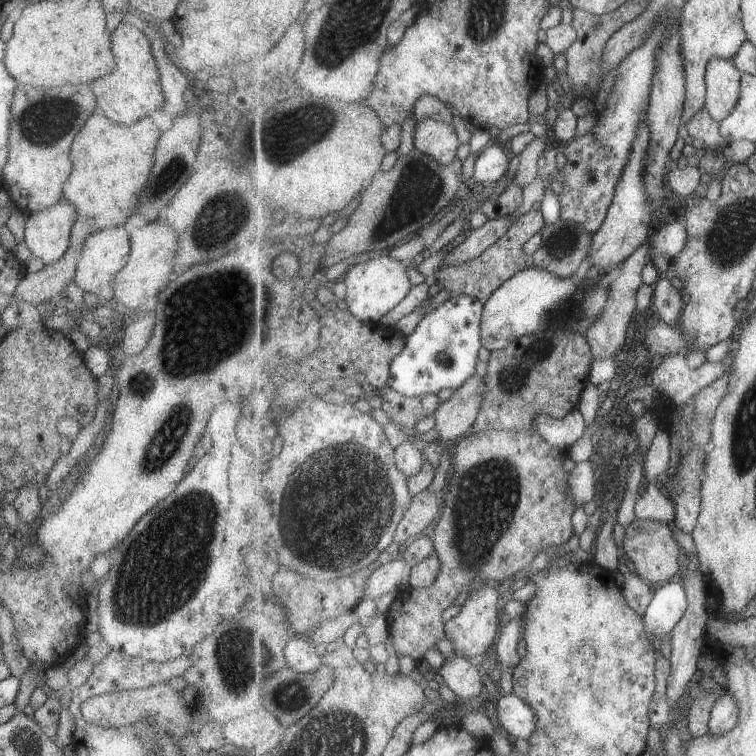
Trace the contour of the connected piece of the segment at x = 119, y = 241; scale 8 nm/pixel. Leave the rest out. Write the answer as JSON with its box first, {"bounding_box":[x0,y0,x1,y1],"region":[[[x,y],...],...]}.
{"bounding_box":[73,227,130,303],"region":[[[123,227],[101,229],[88,234],[83,241],[80,259],[73,275],[74,283],[83,292],[95,294],[99,303],[111,303],[114,300],[112,284],[114,276],[125,266],[130,251],[130,242]]]}

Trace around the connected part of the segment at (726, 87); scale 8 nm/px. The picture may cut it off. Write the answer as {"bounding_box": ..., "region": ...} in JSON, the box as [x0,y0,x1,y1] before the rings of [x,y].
{"bounding_box":[706,57,743,122],"region":[[[715,57],[706,70],[706,107],[711,116],[721,122],[736,109],[740,99],[743,73],[734,59]]]}

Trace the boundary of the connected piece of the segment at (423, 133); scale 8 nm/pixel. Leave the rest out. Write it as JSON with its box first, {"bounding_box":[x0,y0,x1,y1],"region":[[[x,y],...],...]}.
{"bounding_box":[413,117,461,165],"region":[[[425,117],[415,126],[413,144],[414,148],[429,153],[441,164],[446,165],[458,158],[461,143],[451,125]]]}

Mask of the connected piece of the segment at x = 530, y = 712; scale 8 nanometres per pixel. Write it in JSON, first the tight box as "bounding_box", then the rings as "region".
{"bounding_box":[496,692,538,741],"region":[[[514,692],[510,695],[496,696],[499,722],[513,738],[527,741],[536,733],[538,714],[536,710]]]}

